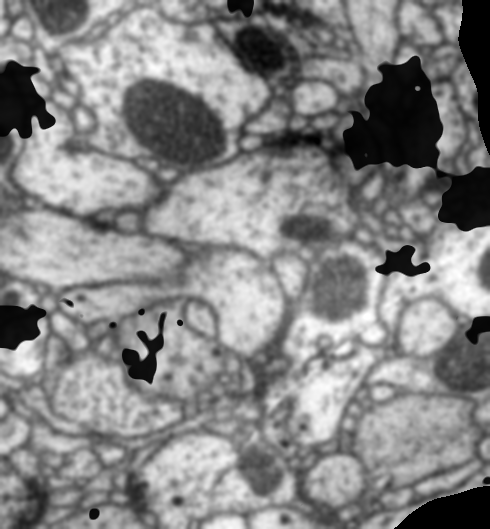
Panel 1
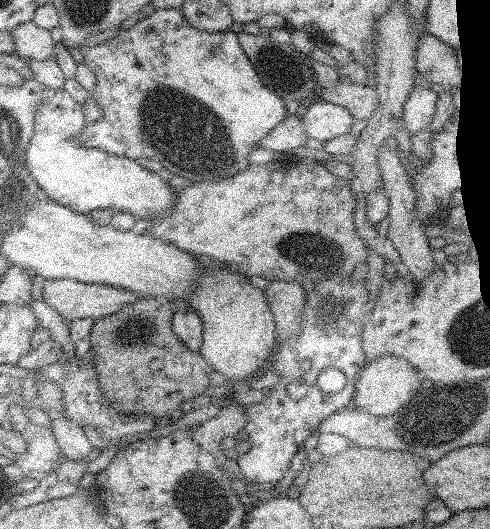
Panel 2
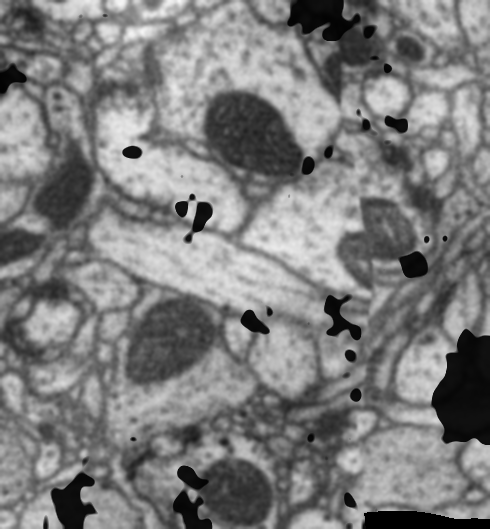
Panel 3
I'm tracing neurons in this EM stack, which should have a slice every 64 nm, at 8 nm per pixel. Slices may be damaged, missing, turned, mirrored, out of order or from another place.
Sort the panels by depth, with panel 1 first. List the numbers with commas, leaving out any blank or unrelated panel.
1, 2, 3

